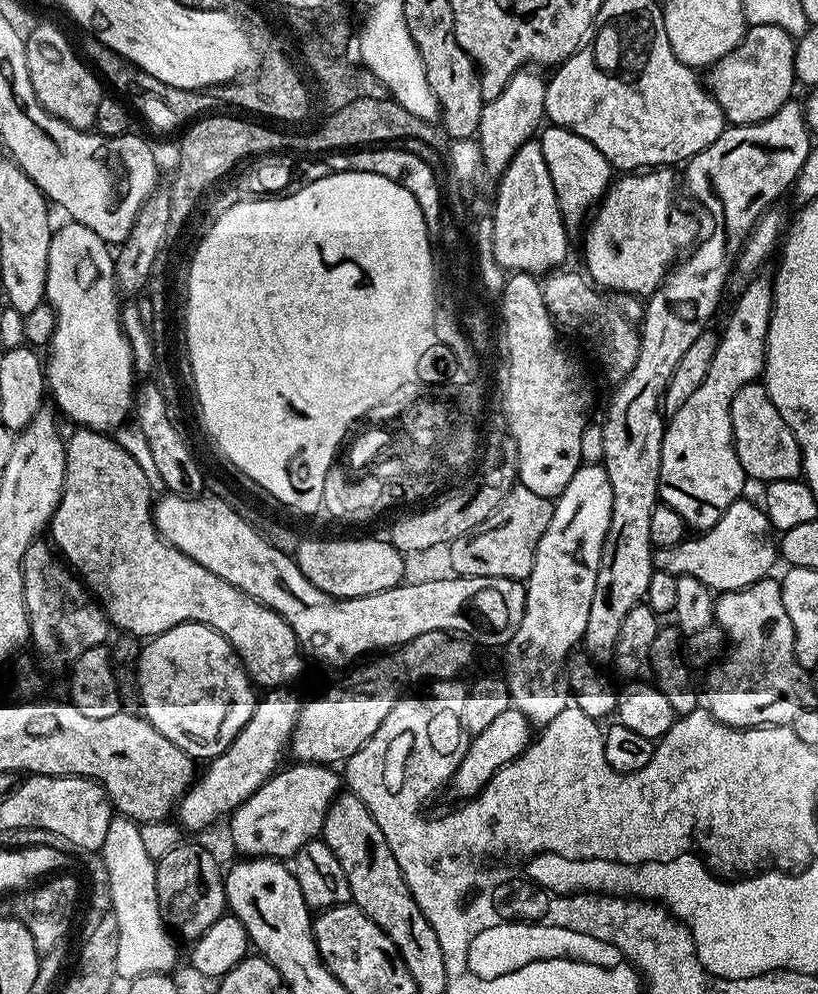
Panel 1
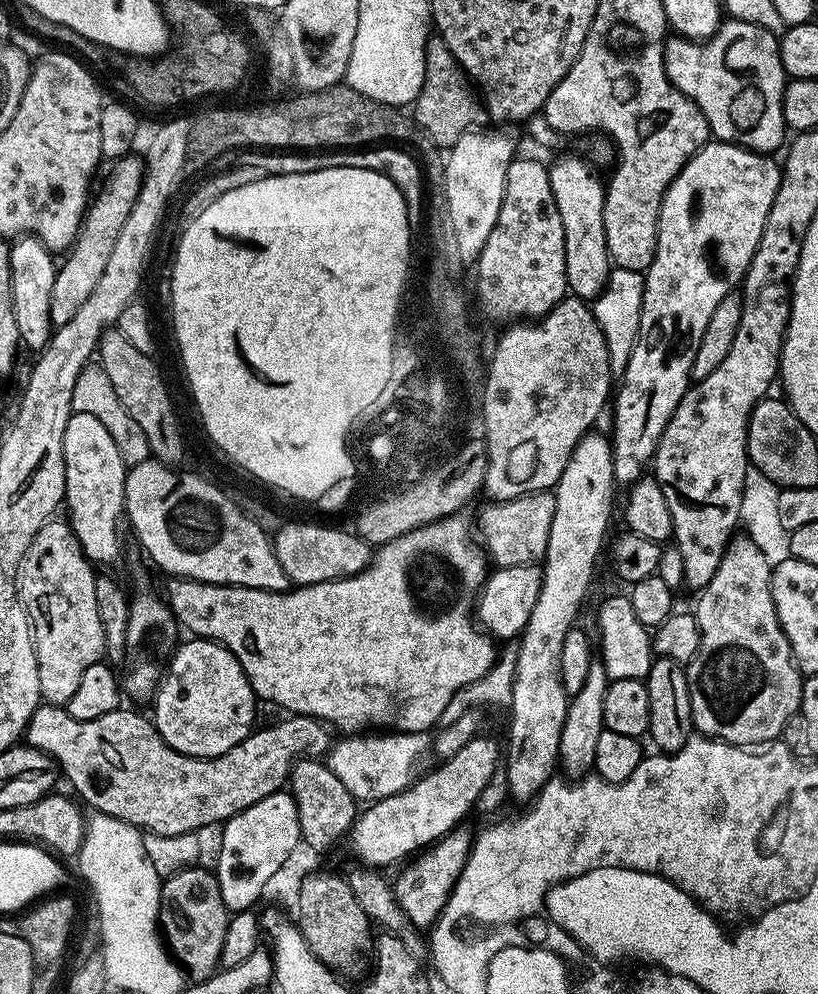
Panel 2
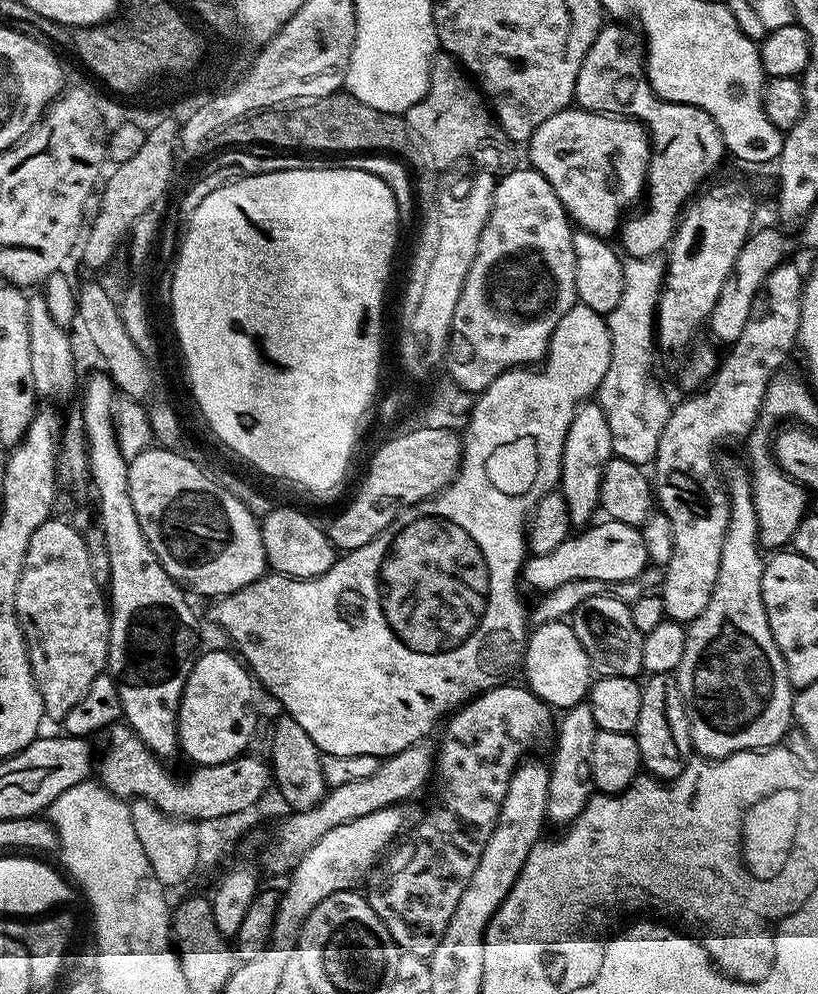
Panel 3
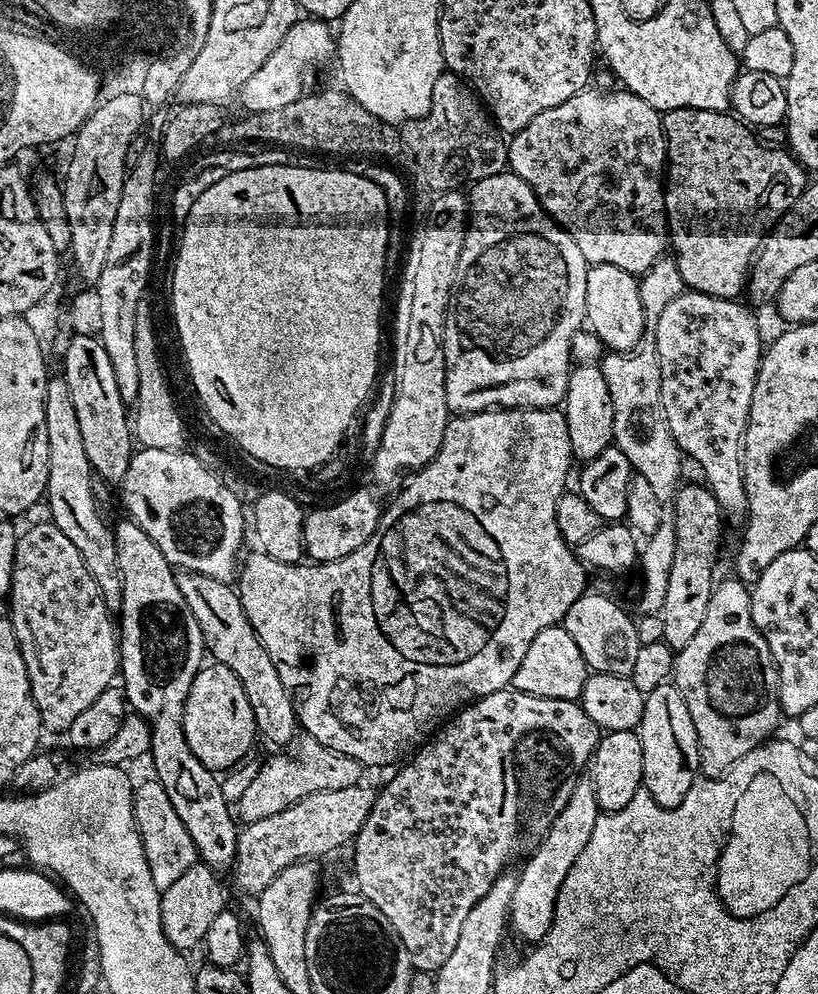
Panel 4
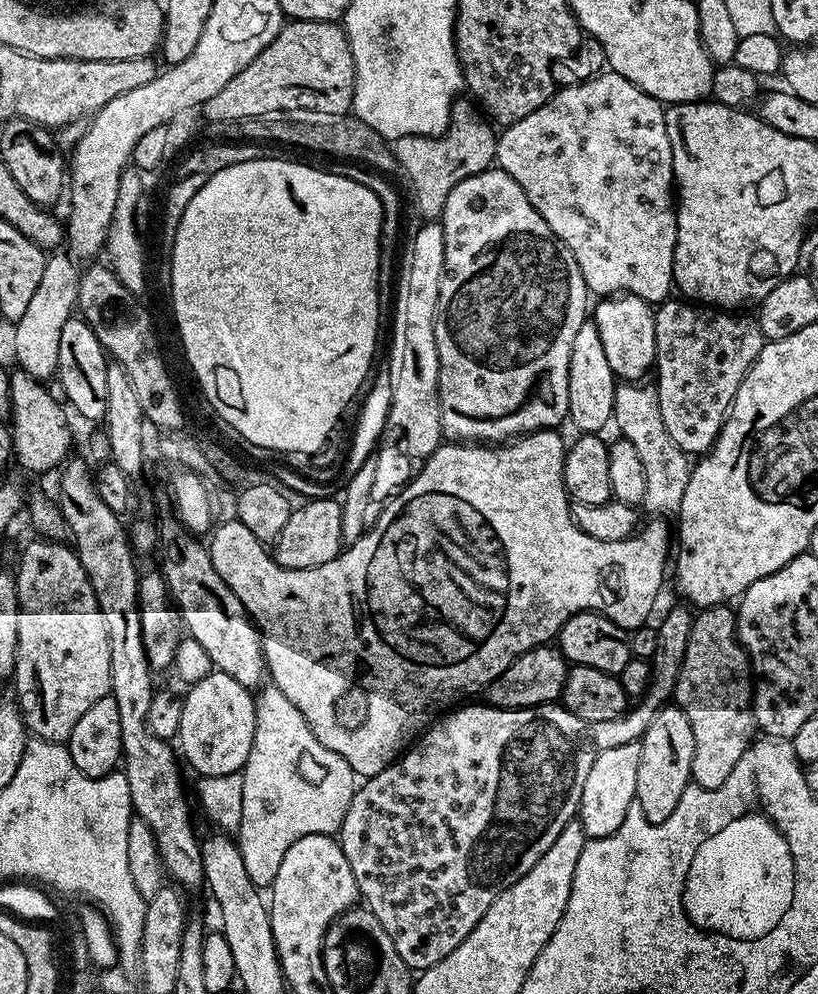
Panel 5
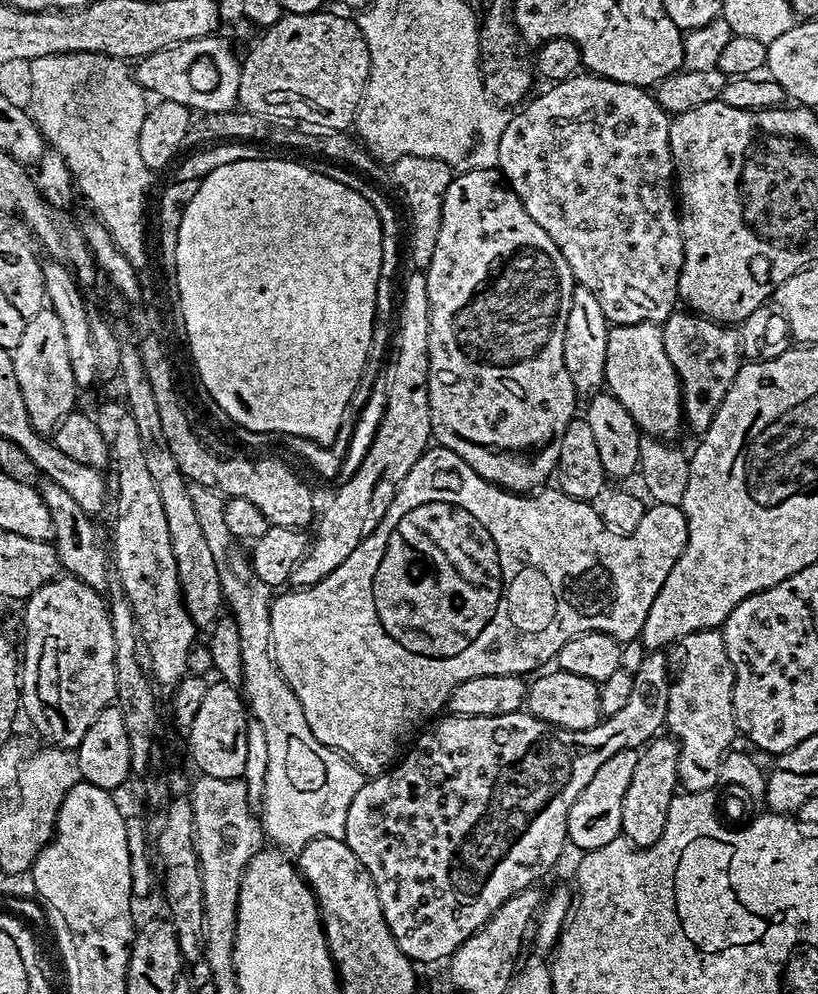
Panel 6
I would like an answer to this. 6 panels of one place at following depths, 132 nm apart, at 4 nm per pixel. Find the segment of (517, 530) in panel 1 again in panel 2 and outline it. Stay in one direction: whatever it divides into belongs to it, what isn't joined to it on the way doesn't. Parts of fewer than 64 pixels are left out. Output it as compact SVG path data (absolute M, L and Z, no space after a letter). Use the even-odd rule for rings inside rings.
M551 491L531 492L518 499L489 503L480 516L478 534L489 556L497 567L526 565L543 561L550 542L550 522L554 522L556 497Z

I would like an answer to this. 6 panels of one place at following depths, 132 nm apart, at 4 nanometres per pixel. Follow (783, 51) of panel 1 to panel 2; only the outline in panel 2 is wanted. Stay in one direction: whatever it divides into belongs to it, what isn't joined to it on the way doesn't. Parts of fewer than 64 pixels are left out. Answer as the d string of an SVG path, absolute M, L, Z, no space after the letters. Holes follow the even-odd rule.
M728 18L708 40L668 38L664 60L669 82L702 110L708 131L717 141L765 154L776 154L785 147L782 94L786 77L779 39L770 30Z

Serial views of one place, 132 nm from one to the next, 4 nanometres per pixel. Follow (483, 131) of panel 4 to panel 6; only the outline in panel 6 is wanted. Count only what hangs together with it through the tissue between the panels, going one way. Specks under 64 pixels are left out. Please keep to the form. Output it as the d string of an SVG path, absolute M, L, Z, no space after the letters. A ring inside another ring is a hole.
M400 156L391 161L392 180L408 207L406 216L406 252L412 255L412 268L426 270L430 266L430 258L434 258L434 246L438 246L438 230L442 226L442 202L446 198L446 190L452 181L454 170L446 162L438 158L422 158L421 156Z

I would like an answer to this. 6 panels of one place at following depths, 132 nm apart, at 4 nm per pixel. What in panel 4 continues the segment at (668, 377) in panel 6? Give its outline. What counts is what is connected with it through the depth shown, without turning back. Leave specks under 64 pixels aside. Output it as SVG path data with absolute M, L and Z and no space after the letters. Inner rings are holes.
M591 265L586 274L586 324L605 349L630 352L639 348L646 329L639 279L618 266Z

